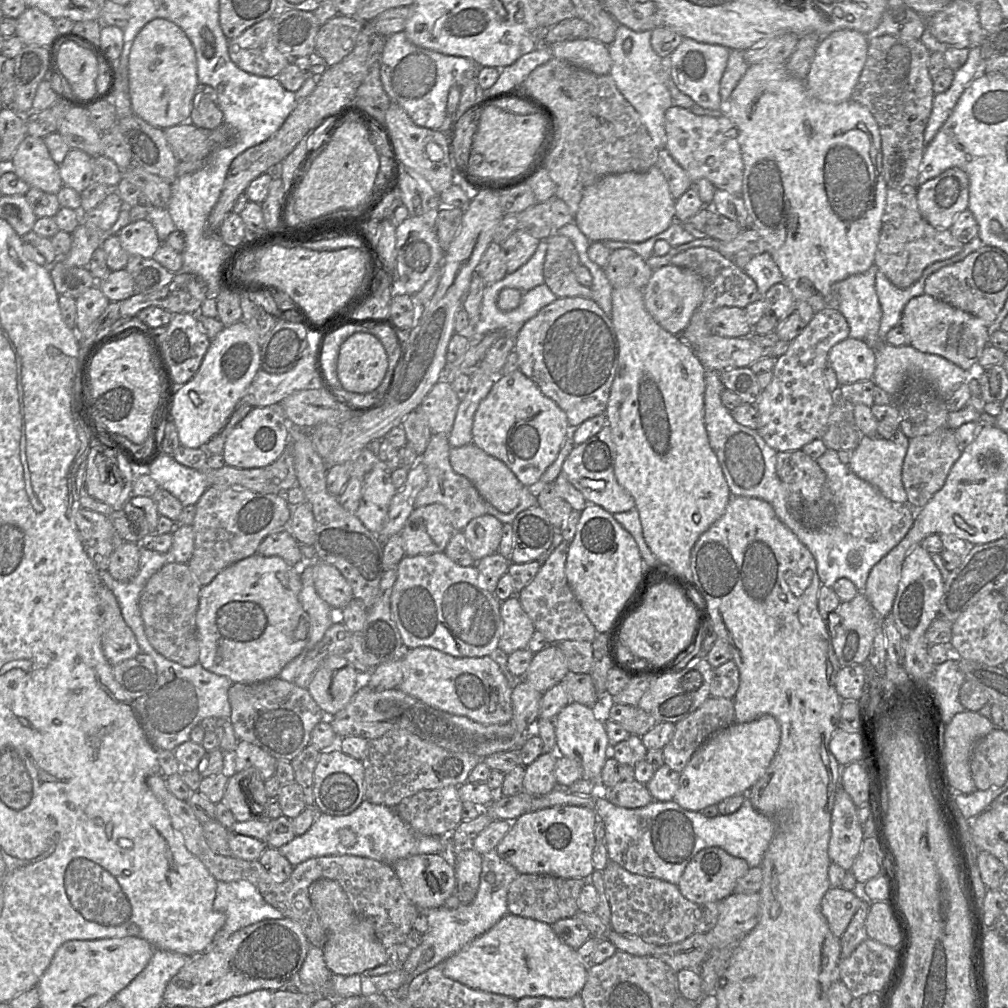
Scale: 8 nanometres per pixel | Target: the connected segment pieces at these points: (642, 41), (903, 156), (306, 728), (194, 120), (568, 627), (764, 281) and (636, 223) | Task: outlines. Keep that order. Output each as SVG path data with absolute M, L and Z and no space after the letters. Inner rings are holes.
M618 25L614 40L607 45L612 65L610 76L624 98L639 113L642 123L657 149L665 148L665 112L673 104L669 92L668 60L659 57L651 47L651 31L635 32Z
M894 35L873 38L869 41L867 59L851 96L871 112L878 124L887 188L919 187L919 167L926 146L924 131L935 95L928 70L930 55L920 39L902 39Z
M279 677L252 684L233 683L228 699L230 722L238 740L258 746L277 760L291 761L299 755L310 744L313 728L326 717L307 688Z
M199 83L193 97L190 123L198 128L213 130L223 122L217 92L211 86Z
M563 540L541 565L534 579L517 594L535 630L544 635L548 645L563 640L593 642L598 633L569 587L565 574L568 545L569 543Z
M767 252L753 255L742 271L754 280L762 297L771 286L784 280L772 256Z
M657 165L646 172L609 174L584 189L574 223L591 242L645 242L675 221L675 201Z

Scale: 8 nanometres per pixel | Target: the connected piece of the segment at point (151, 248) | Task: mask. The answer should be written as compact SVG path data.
M148 219L130 222L117 233L120 243L129 255L153 257L163 244L156 229Z

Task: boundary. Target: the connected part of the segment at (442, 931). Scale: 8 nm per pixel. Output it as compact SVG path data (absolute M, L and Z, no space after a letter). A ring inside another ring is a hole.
M491 850L482 855L482 866L480 884L474 900L471 903L460 903L455 909L448 909L445 906L432 909L420 910L428 922L428 930L423 933L422 943L414 949L403 966L405 980L396 994L407 998L408 986L421 973L432 968L448 957L459 952L472 940L485 933L494 926L503 916L508 914L507 894L510 884L520 874L518 871L499 857L496 850ZM425 950L433 950L433 959L429 962L422 962L421 957Z

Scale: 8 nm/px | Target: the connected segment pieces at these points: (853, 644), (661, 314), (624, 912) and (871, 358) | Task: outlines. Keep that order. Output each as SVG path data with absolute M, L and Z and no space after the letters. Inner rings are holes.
M859 592L851 601L841 602L839 607L829 614L826 624L839 664L846 667L867 661L877 629L881 625L881 618L866 595Z
M668 264L653 271L642 293L645 308L653 319L666 331L679 336L703 299L704 283L694 271Z
M608 861L602 871L605 894L611 910L610 928L619 934L630 934L654 945L671 945L684 941L695 933L695 927L702 917L701 907L687 900L677 885L666 881L632 874L615 862Z
M848 337L830 349L828 362L840 386L870 380L876 365L875 348L866 340Z

